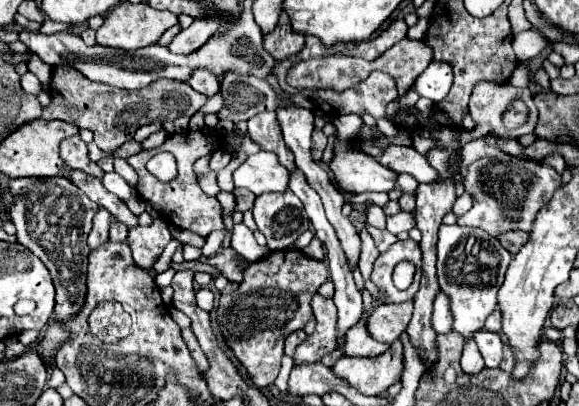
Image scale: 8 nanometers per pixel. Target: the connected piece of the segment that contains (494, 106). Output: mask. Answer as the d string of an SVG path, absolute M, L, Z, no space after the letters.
M480 81L474 85L472 95L470 95L470 115L476 123L490 123L494 127L492 135L498 137L508 137L508 129L500 127L500 115L510 109L510 101L524 101L528 107L528 121L526 125L534 125L538 117L538 109L532 101L530 89L518 89L512 85L494 85L490 81Z

